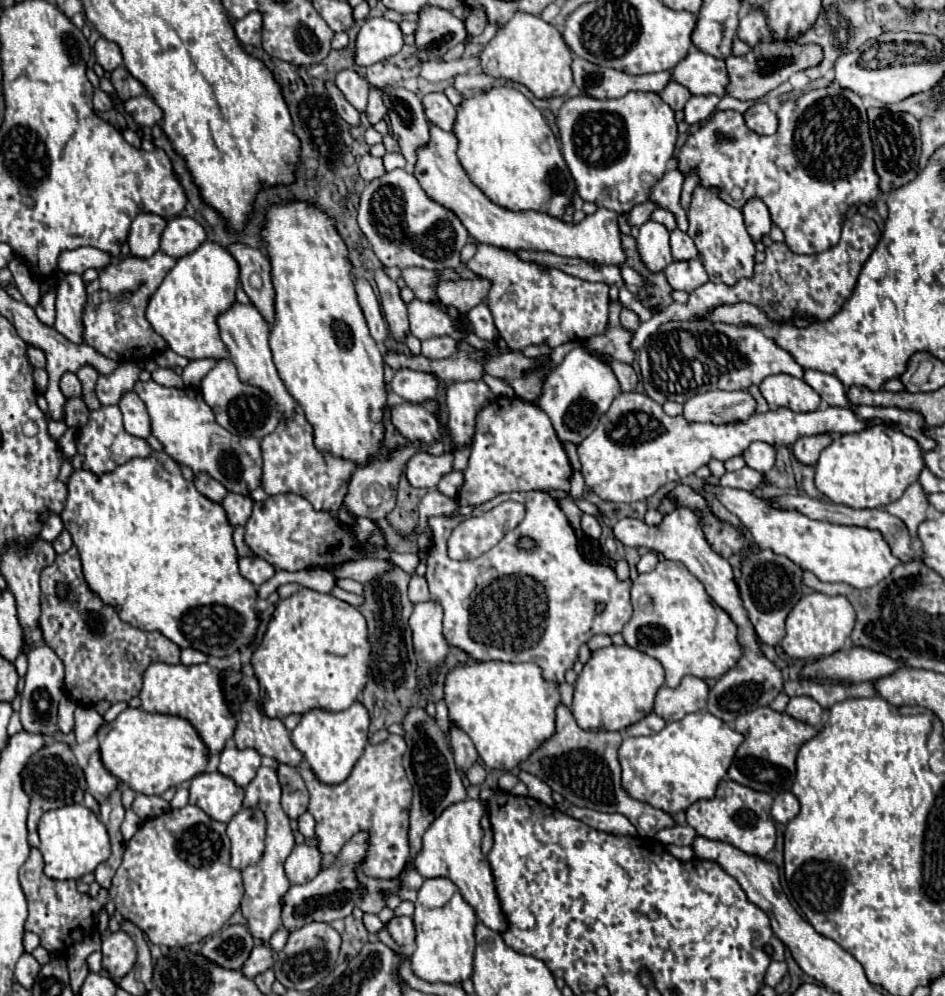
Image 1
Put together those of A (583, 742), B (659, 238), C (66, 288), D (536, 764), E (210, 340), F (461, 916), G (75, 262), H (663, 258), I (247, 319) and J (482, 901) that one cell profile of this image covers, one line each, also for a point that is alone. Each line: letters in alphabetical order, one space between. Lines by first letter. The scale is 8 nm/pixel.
A D
B H
C
E
F
G
I
J

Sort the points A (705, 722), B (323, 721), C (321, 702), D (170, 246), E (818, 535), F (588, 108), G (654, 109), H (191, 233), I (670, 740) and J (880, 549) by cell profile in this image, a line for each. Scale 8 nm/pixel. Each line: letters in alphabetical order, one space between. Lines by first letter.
A I
B
C
D H
E J
F G

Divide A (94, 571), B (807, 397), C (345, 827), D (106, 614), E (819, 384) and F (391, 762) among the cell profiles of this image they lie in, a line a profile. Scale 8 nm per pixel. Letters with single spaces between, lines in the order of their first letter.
A
B
C F
D
E

